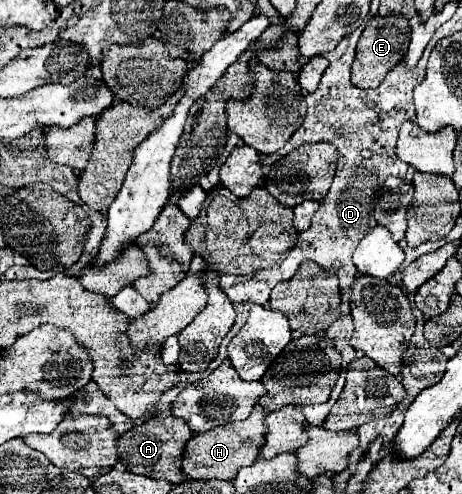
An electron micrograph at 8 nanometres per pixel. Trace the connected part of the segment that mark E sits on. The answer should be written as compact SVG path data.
M376 16L368 22L356 48L356 60L352 64L352 84L358 88L378 88L384 76L404 60L410 44L410 24L402 16Z

